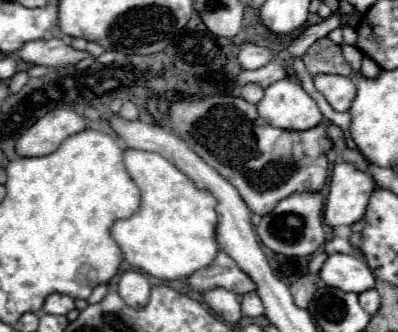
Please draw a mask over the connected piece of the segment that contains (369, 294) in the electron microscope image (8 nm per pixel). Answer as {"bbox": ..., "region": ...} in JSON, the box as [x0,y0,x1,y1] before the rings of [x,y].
{"bbox":[359,289,381,315],"region":[[[375,289],[363,291],[363,293],[359,295],[359,301],[361,301],[361,307],[363,307],[369,315],[375,315],[377,309],[379,309],[379,305],[381,305],[381,297],[379,297],[379,293],[377,293]]]}

